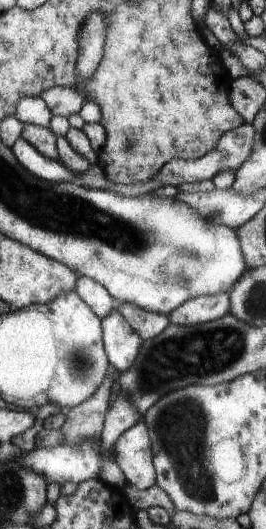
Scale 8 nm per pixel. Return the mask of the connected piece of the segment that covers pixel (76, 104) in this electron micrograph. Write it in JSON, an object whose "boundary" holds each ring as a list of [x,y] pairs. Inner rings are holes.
{"boundary":[[[55,87],[42,91],[40,97],[51,110],[53,115],[68,118],[71,114],[80,112],[86,102],[77,87]]]}

